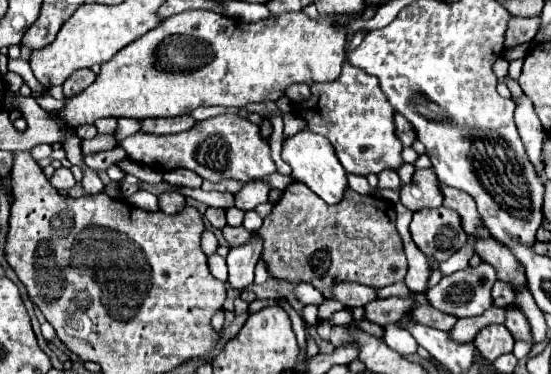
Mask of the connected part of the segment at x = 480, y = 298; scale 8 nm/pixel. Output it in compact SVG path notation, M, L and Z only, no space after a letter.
M483 262L477 268L467 266L465 270L453 272L449 276L443 276L443 280L437 286L431 286L425 296L429 306L433 306L435 310L455 316L455 318L469 318L469 316L481 316L487 308L493 306L491 302L491 288L495 284L497 276L493 274L491 266L485 266Z

